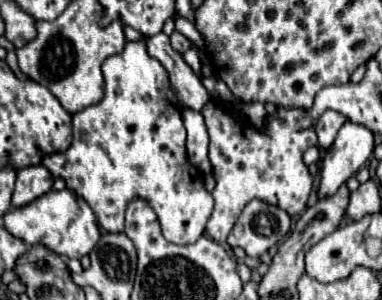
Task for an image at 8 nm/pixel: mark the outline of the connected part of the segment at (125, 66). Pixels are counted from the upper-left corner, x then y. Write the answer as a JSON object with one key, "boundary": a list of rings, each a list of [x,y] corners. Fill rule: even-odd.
{"boundary":[[[146,36],[136,42],[126,42],[120,54],[104,60],[104,98],[72,116],[74,142],[66,152],[44,156],[42,164],[54,178],[62,178],[66,188],[82,196],[96,212],[100,226],[110,234],[124,232],[124,212],[132,198],[144,198],[152,202],[154,212],[162,224],[164,238],[174,244],[194,244],[206,230],[206,222],[212,214],[214,198],[204,188],[200,172],[188,164],[186,158],[186,128],[182,124],[182,112],[176,92],[170,86],[166,68],[148,54]]]}

